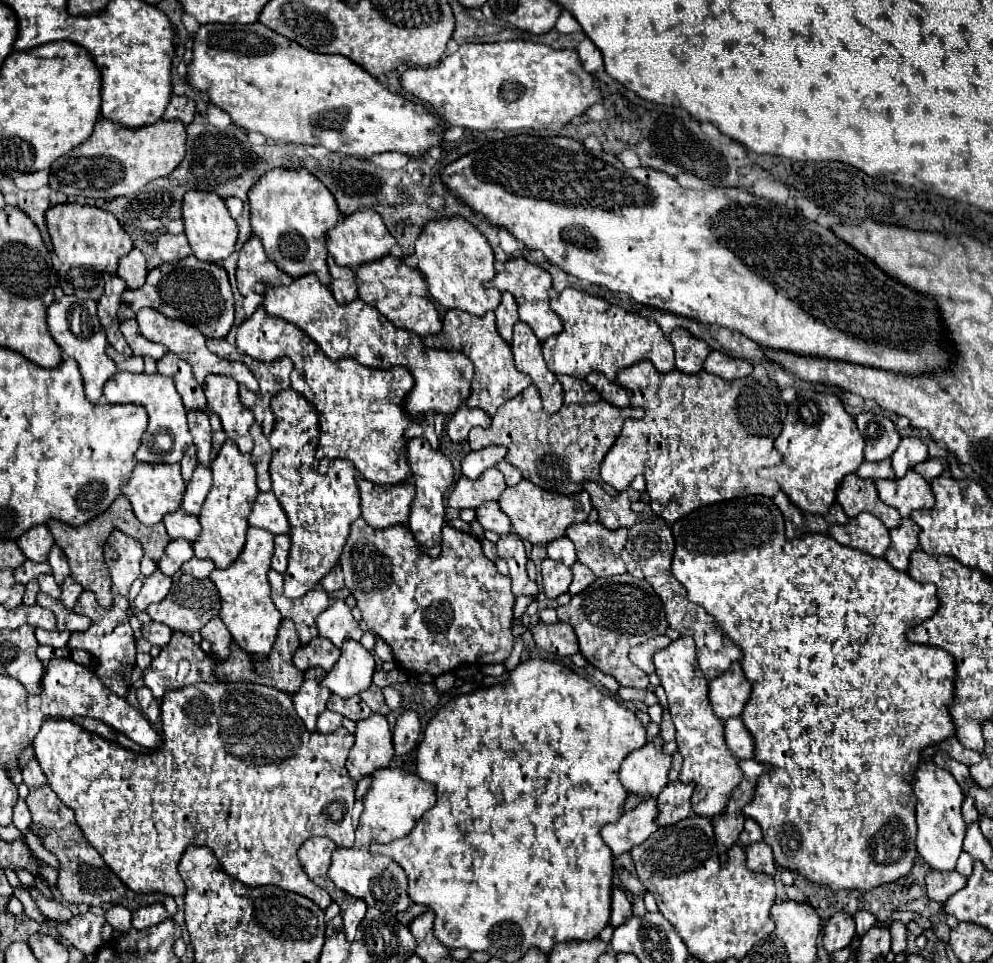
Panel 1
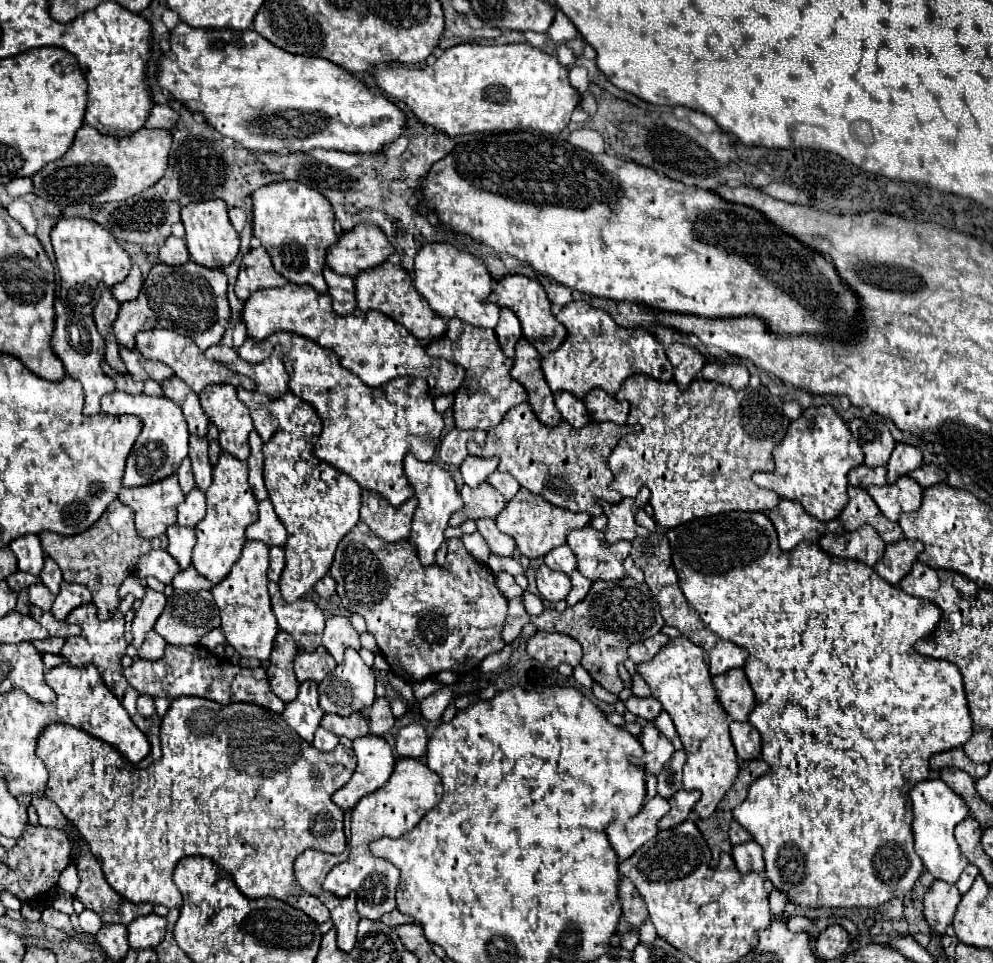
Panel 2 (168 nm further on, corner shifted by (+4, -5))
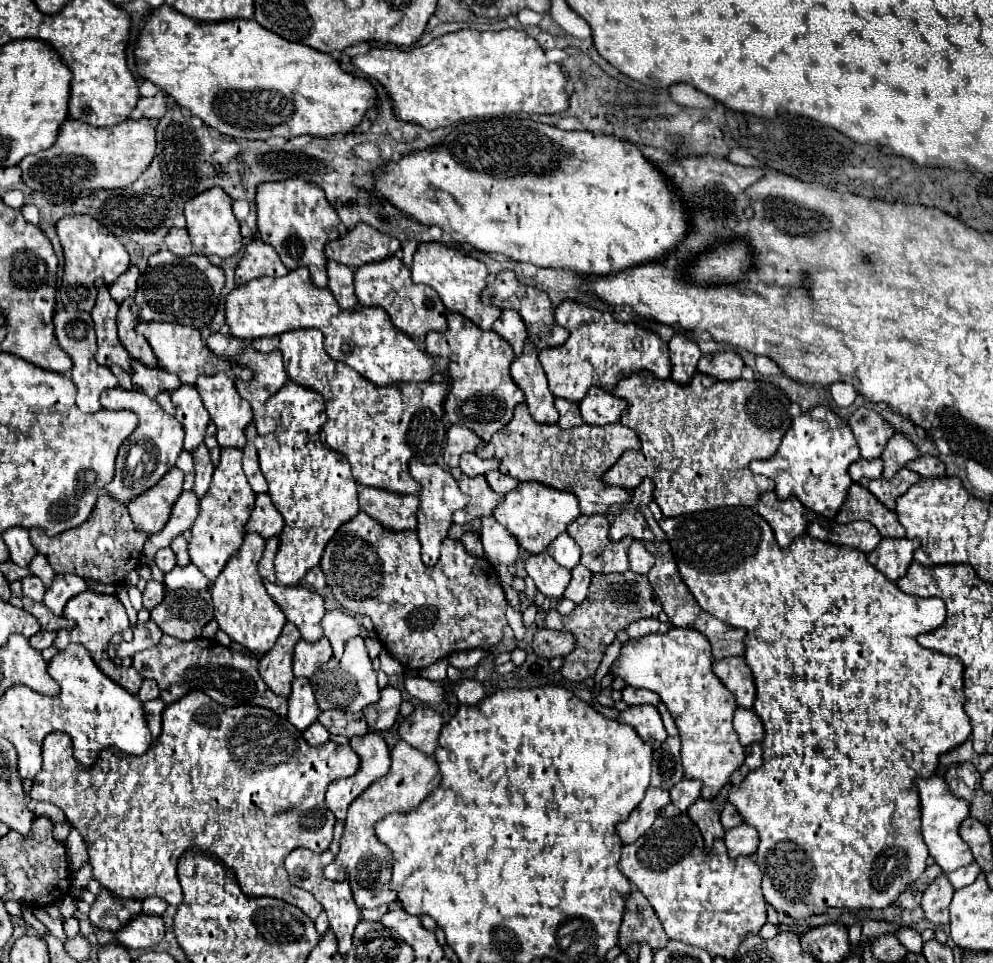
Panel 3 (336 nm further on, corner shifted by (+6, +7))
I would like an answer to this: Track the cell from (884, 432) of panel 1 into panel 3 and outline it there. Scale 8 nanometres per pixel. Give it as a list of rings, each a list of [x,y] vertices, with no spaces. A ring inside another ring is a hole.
[[[856,408],[848,418],[848,424],[858,440],[860,454],[866,460],[878,458],[894,434],[894,428],[870,408]]]

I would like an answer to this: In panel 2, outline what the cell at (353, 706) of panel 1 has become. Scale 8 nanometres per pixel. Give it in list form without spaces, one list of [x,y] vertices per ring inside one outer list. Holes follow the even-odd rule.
[[[354,712],[350,716],[324,714],[320,726],[338,734],[338,736],[348,736],[350,740],[354,740],[356,736],[366,736],[368,734],[368,722],[360,712]]]

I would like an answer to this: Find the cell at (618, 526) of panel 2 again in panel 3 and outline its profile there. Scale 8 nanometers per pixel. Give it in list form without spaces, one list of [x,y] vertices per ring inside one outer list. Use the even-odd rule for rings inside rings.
[[[630,504],[626,510],[622,510],[616,520],[612,522],[612,528],[610,528],[610,538],[614,542],[626,538],[626,536],[632,536],[636,540],[652,540],[652,532],[644,520],[644,516],[640,514],[638,516],[638,510],[634,504]]]

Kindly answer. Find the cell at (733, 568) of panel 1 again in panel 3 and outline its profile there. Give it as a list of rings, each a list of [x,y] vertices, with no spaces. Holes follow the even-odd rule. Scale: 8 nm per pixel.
[[[736,506],[736,508],[718,508],[718,510],[706,510],[706,512],[694,512],[694,514],[686,514],[686,516],[676,516],[676,518],[662,518],[660,522],[660,528],[664,530],[664,534],[668,536],[668,542],[670,542],[670,548],[674,552],[674,558],[676,558],[676,564],[678,564],[678,570],[680,570],[680,576],[682,580],[688,584],[690,592],[694,594],[696,602],[700,604],[702,610],[710,612],[714,618],[730,624],[730,626],[736,626],[736,628],[744,628],[748,630],[748,640],[746,640],[746,664],[750,666],[752,674],[754,674],[754,684],[756,684],[756,702],[754,702],[754,712],[760,716],[764,728],[766,728],[766,736],[762,740],[762,750],[764,750],[764,764],[752,772],[748,772],[748,776],[742,780],[742,784],[734,790],[730,790],[728,794],[728,802],[732,802],[736,806],[736,810],[740,812],[740,816],[744,818],[746,824],[754,826],[758,830],[758,836],[760,836],[760,844],[758,844],[758,850],[756,850],[756,864],[760,866],[762,872],[768,872],[768,876],[772,876],[772,900],[766,898],[766,902],[776,910],[776,912],[782,912],[782,914],[788,914],[790,918],[794,920],[800,920],[800,918],[808,918],[808,916],[814,916],[814,914],[824,914],[828,908],[842,908],[842,910],[862,910],[862,908],[870,908],[870,910],[884,910],[888,908],[890,904],[894,904],[898,900],[898,896],[904,892],[904,888],[908,888],[908,884],[912,884],[914,880],[920,878],[920,874],[926,870],[928,866],[928,848],[924,844],[924,838],[922,838],[922,832],[920,832],[920,798],[918,798],[918,792],[916,792],[916,786],[914,786],[914,780],[916,778],[930,778],[936,768],[938,768],[938,758],[944,754],[944,752],[950,752],[954,750],[956,746],[964,744],[970,734],[972,734],[972,728],[970,728],[970,720],[964,712],[964,692],[962,692],[962,660],[960,658],[950,658],[946,654],[940,654],[936,650],[928,650],[928,648],[922,648],[916,638],[920,634],[926,634],[926,632],[932,632],[936,628],[940,628],[946,620],[946,608],[944,608],[944,602],[940,598],[916,598],[916,596],[908,596],[904,592],[900,592],[900,588],[896,584],[892,584],[882,572],[878,572],[872,564],[868,564],[866,560],[866,554],[856,550],[856,548],[842,548],[842,546],[836,546],[836,544],[830,544],[830,542],[822,542],[822,540],[816,540],[812,536],[800,536],[796,538],[790,546],[787,548],[780,548],[776,544],[776,538],[774,538],[774,532],[772,528],[768,526],[768,522],[762,520],[762,516],[758,516],[752,508],[744,508],[744,506]]]

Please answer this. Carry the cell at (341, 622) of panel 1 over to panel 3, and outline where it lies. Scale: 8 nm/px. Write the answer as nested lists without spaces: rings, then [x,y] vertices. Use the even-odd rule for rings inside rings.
[[[332,610],[326,612],[326,616],[322,618],[322,628],[324,628],[324,636],[330,640],[332,650],[334,650],[334,658],[340,658],[344,652],[344,644],[348,638],[358,636],[360,634],[360,624],[352,614],[346,614],[342,610]]]

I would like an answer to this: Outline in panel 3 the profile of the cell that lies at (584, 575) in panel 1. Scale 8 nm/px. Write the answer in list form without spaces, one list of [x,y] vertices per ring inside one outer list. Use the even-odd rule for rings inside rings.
[[[578,564],[578,566],[572,570],[572,580],[570,580],[570,584],[566,586],[564,598],[580,604],[580,602],[586,598],[586,594],[588,594],[590,578],[592,578],[592,572],[590,572],[588,568],[584,568],[582,564]]]

